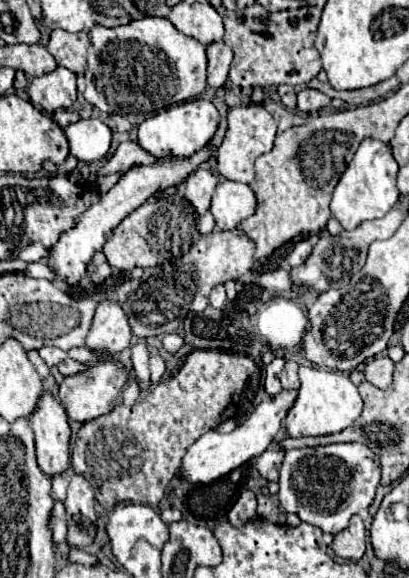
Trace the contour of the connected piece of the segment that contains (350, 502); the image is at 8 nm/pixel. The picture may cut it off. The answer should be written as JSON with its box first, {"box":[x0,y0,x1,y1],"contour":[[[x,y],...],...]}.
{"box":[280,442,380,534],"contour":[[[360,442],[330,444],[302,450],[288,450],[280,468],[280,504],[302,522],[336,534],[348,526],[350,516],[366,510],[380,484],[380,460]]]}

